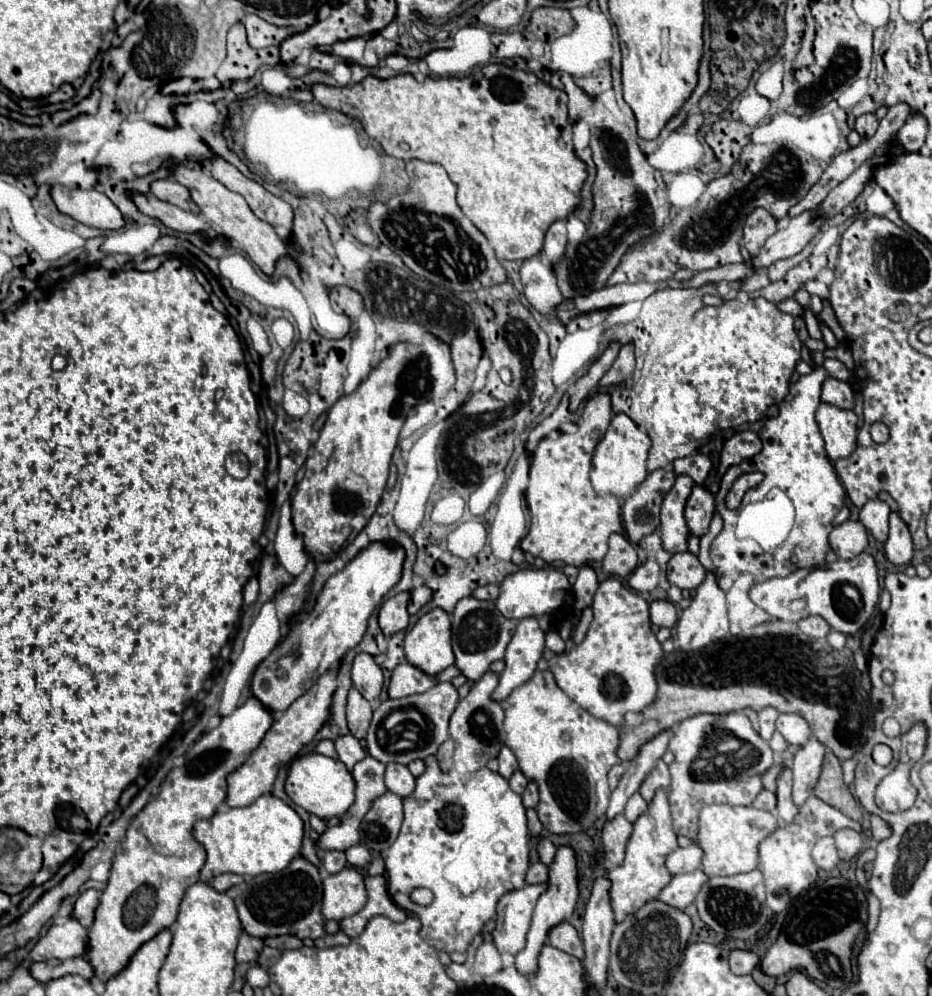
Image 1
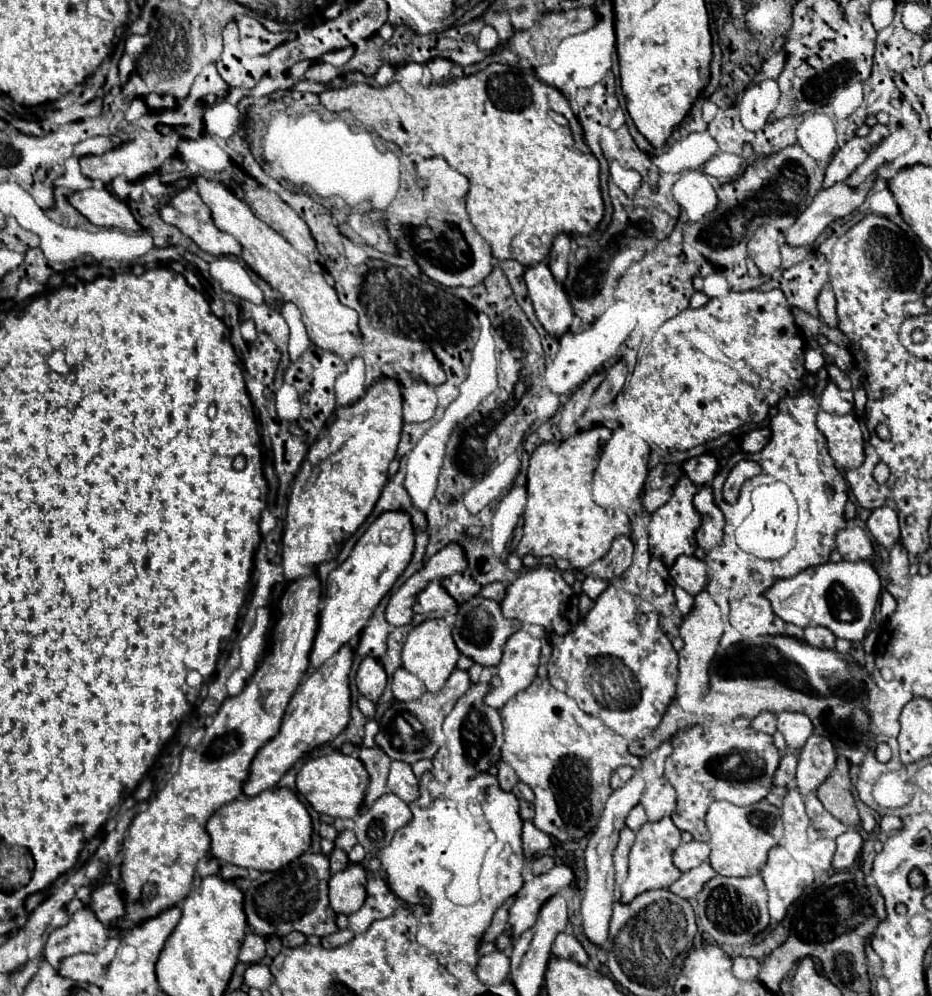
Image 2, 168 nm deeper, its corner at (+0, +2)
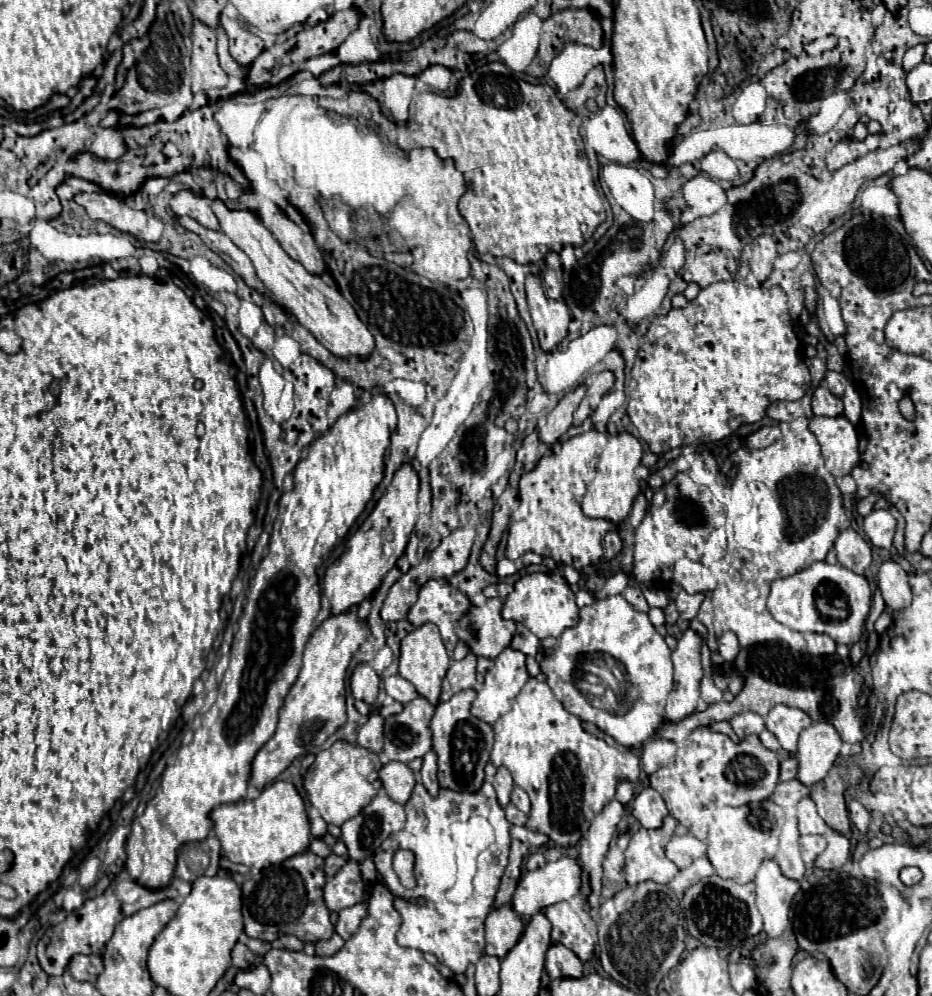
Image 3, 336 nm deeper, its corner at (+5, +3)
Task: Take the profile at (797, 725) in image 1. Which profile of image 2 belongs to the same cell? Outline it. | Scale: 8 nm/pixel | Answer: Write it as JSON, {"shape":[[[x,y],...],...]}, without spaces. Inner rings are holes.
{"shape":[[[781,712],[777,730],[785,736],[787,746],[791,748],[801,748],[805,740],[813,734],[811,720],[801,712]]]}

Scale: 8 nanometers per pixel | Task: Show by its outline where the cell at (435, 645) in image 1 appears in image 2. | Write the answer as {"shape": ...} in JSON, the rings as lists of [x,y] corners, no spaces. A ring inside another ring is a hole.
{"shape":[[[435,618],[425,620],[419,626],[415,626],[413,630],[409,630],[405,644],[403,644],[403,650],[401,650],[403,666],[409,672],[417,674],[429,692],[439,692],[445,686],[447,678],[455,670],[459,656],[461,656],[461,652],[455,648],[451,628],[443,620],[435,620]]]}

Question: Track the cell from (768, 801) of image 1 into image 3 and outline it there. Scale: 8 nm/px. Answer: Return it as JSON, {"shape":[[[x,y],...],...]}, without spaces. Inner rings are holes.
{"shape":[[[792,779],[792,781],[786,781],[786,783],[778,783],[770,799],[780,807],[788,807],[788,805],[796,805],[808,793],[810,793],[808,787],[804,787],[798,779]]]}

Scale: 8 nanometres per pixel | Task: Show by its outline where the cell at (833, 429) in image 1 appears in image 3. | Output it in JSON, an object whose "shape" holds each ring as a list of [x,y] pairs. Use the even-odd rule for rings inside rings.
{"shape":[[[812,417],[810,431],[816,435],[826,465],[834,477],[848,475],[860,459],[854,425],[844,417]]]}

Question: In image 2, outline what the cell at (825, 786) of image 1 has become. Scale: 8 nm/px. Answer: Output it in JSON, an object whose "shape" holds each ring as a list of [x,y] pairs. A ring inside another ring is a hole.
{"shape":[[[839,754],[833,772],[817,788],[817,796],[835,818],[839,818],[847,826],[857,826],[861,822],[861,818],[859,818],[859,812],[857,812],[849,786],[851,786],[849,760]]]}

